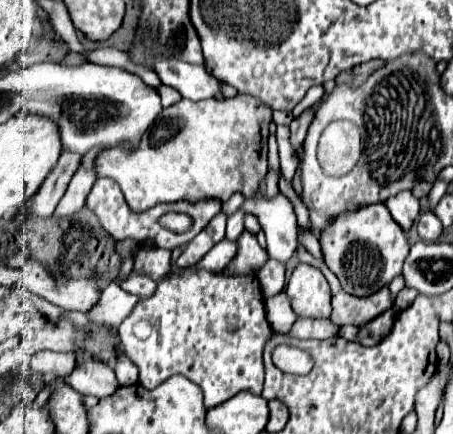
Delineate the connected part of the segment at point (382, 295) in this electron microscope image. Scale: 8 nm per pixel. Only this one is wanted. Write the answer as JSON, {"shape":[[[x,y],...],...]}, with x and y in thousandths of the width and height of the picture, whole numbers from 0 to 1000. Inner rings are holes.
{"shape":[[[845,661],[823,684],[806,684],[806,689],[779,689],[779,684],[762,680],[762,671],[748,671],[735,684],[731,703],[735,703],[735,717],[731,717],[726,735],[735,740],[735,749],[797,753],[797,749],[823,740],[832,726],[863,712],[868,684],[859,675],[859,661]]]}

